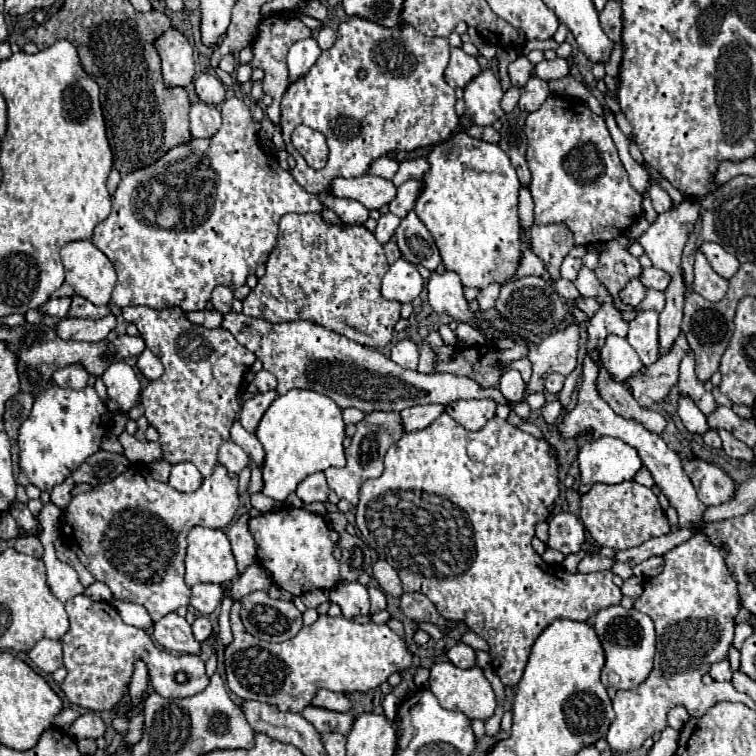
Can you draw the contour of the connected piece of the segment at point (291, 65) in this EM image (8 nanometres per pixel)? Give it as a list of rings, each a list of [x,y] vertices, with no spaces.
[[[308,37],[302,39],[298,43],[294,43],[288,51],[288,69],[290,69],[290,81],[296,81],[298,77],[302,77],[310,65],[314,65],[314,61],[320,55],[320,47],[316,43],[316,39]]]

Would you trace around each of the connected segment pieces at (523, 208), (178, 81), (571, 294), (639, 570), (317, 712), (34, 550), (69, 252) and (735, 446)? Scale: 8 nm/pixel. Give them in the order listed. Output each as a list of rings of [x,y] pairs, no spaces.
[[[520,187],[520,223],[522,229],[526,233],[526,247],[530,247],[530,227],[532,227],[532,219],[534,219],[534,201],[530,197],[530,189],[528,187]]]
[[[168,29],[156,39],[166,87],[188,87],[194,81],[194,49],[178,29]]]
[[[558,279],[558,281],[552,283],[552,285],[554,285],[554,289],[556,289],[564,299],[576,299],[576,297],[580,297],[578,289],[576,289],[568,279]]]
[[[650,557],[650,559],[646,559],[644,563],[640,563],[640,565],[636,565],[634,567],[634,575],[638,577],[638,579],[644,579],[644,577],[654,577],[654,575],[658,575],[660,571],[662,571],[662,557]]]
[[[306,707],[302,711],[302,717],[310,721],[318,733],[326,731],[340,731],[342,735],[348,735],[354,725],[354,715],[352,713],[336,713],[328,709],[318,709],[318,707]]]
[[[22,535],[14,541],[14,549],[20,551],[20,553],[26,553],[26,555],[32,555],[32,557],[40,557],[44,547],[38,539],[38,535]]]
[[[70,241],[60,249],[66,283],[94,305],[108,305],[116,283],[112,261],[92,241]]]
[[[718,429],[718,435],[722,439],[722,449],[726,451],[728,457],[734,457],[734,459],[742,459],[742,461],[754,461],[754,453],[750,447],[746,447],[742,441],[738,441],[732,433],[724,431],[724,429]]]

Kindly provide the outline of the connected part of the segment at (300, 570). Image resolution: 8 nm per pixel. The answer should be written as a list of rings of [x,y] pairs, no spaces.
[[[282,507],[250,519],[250,531],[254,541],[258,541],[258,563],[280,589],[292,595],[304,595],[312,589],[330,591],[340,583],[338,559],[334,557],[334,543],[330,541],[330,529],[324,517],[306,509]]]

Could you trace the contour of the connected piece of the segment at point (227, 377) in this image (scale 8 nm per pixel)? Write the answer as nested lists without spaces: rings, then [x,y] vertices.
[[[124,307],[122,315],[126,321],[134,323],[146,343],[146,347],[162,361],[164,375],[156,381],[150,381],[142,393],[142,405],[144,405],[144,417],[148,423],[160,433],[158,443],[162,445],[162,455],[170,465],[176,463],[194,463],[202,477],[210,477],[214,465],[218,463],[216,453],[218,447],[230,439],[230,427],[236,421],[236,413],[240,411],[238,403],[238,389],[244,381],[244,375],[248,373],[248,367],[256,361],[254,353],[250,353],[246,347],[242,347],[232,333],[224,329],[206,329],[200,325],[192,325],[186,321],[184,311],[174,309],[150,309],[150,307]]]

